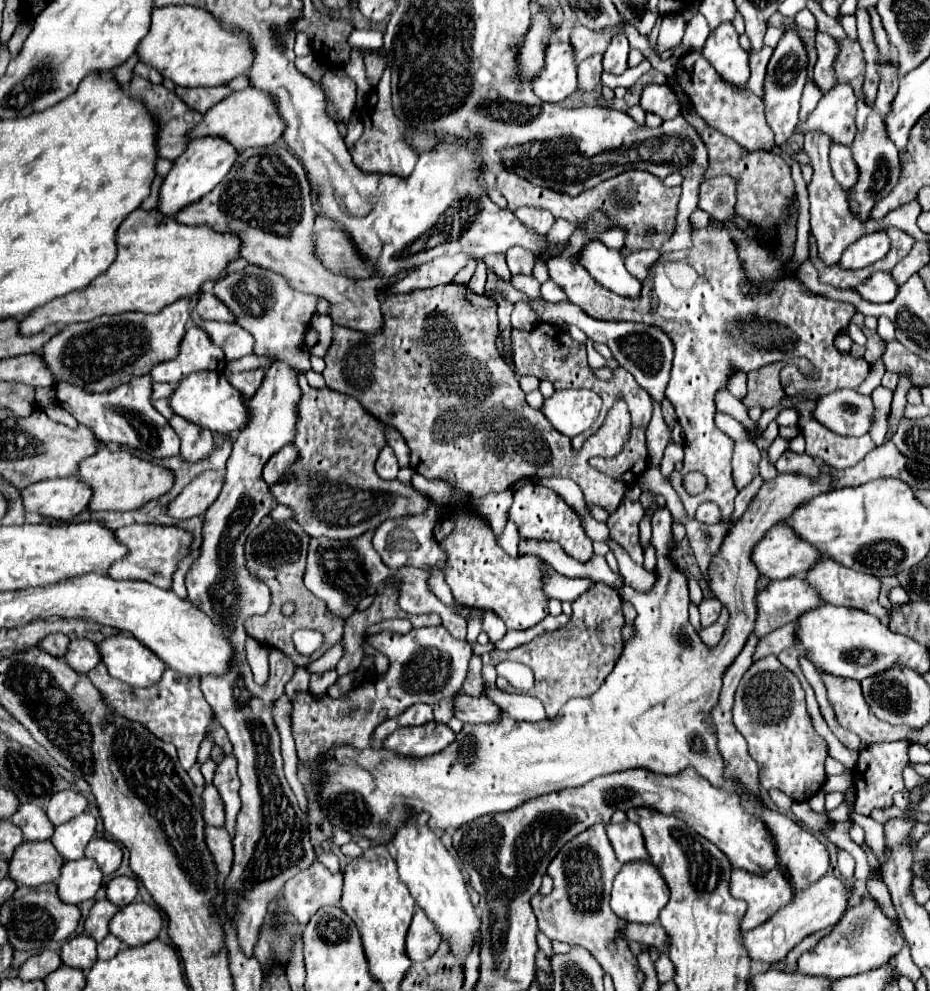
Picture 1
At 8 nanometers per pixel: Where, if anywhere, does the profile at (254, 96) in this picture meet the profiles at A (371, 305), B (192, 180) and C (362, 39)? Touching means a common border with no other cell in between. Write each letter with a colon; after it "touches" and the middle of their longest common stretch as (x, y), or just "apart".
A: touches (259, 146)
B: touches (219, 138)
C: apart

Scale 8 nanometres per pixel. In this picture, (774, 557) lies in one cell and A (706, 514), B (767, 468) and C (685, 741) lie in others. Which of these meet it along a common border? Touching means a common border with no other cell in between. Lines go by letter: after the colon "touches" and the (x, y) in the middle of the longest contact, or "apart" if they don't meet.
A: apart
B: apart
C: touches (756, 544)

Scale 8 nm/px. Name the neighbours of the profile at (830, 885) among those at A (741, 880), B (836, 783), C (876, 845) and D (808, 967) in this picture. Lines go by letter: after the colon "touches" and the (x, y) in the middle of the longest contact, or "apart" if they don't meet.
A: touches (771, 915)
B: apart
C: apart
D: touches (840, 918)

